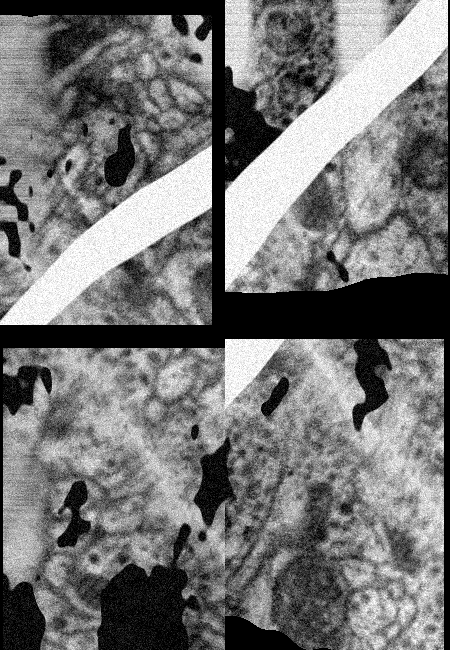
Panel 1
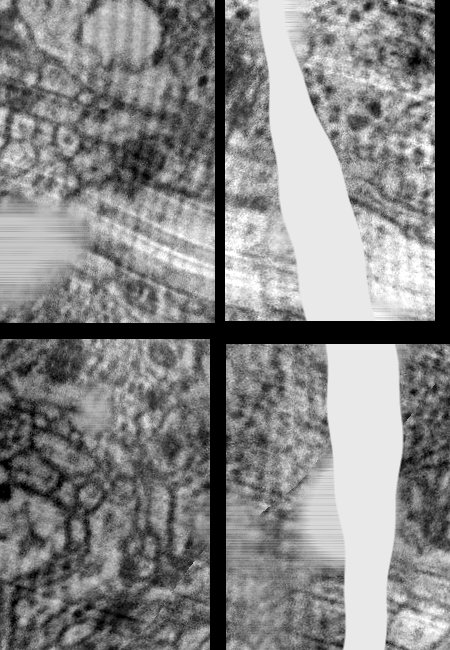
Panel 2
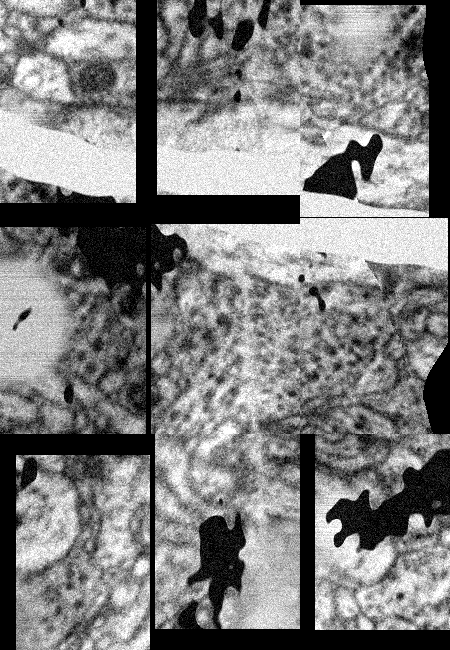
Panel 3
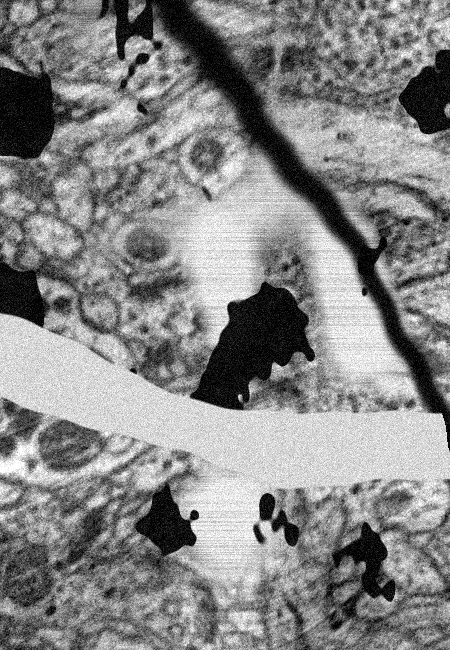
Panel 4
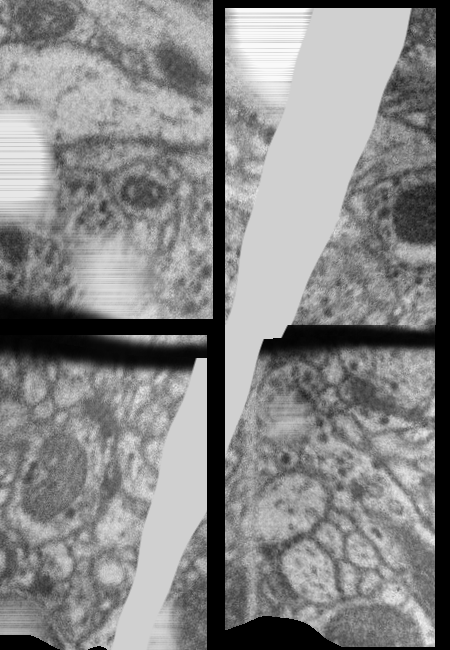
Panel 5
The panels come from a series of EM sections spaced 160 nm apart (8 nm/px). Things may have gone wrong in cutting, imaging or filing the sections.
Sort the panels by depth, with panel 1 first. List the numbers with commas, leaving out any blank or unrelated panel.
1, 4, 3, 2, 5

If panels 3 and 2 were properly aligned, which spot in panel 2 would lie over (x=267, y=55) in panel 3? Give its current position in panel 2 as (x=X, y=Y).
(x=354, y=153)

